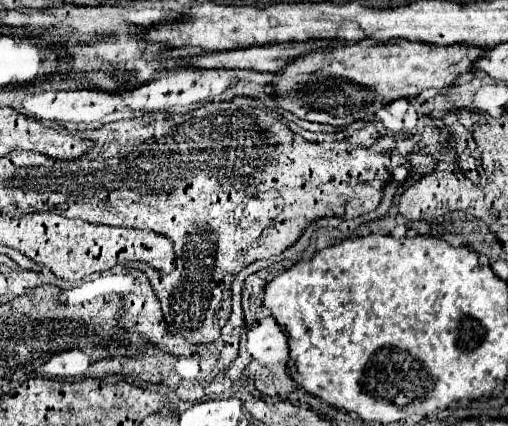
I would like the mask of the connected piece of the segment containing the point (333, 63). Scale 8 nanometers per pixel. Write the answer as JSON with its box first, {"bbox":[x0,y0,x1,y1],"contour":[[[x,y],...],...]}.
{"bbox":[269,40,481,130],"contour":[[[361,40],[357,44],[339,44],[297,58],[293,66],[287,64],[277,72],[269,86],[279,108],[301,120],[331,124],[345,130],[351,122],[367,120],[381,106],[397,98],[413,98],[429,88],[447,88],[459,74],[473,70],[479,52],[481,48],[465,44],[441,48],[409,40],[393,40],[391,44]]]}

